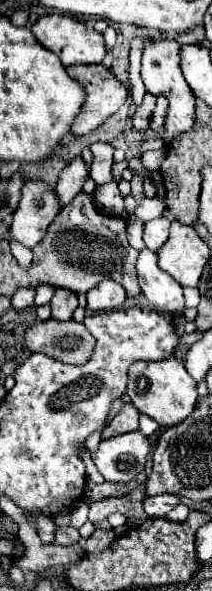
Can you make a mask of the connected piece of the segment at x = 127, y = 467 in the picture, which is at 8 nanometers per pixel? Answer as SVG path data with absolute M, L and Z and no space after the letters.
M140 430L102 440L92 460L106 482L132 482L146 466L152 444Z

